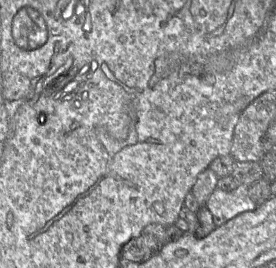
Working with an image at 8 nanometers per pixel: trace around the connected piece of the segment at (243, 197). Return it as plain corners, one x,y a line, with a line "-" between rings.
240,184
233,191
216,188
205,206
210,210
216,227
247,211
253,211
257,204
249,196
249,186

